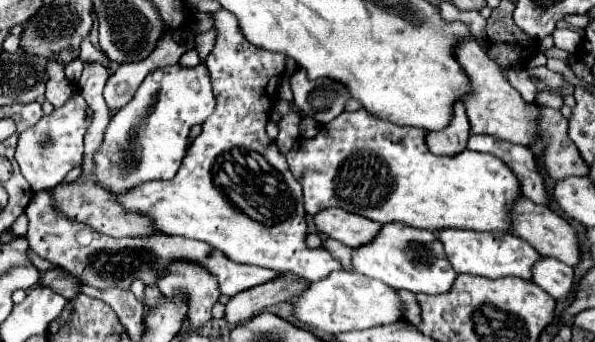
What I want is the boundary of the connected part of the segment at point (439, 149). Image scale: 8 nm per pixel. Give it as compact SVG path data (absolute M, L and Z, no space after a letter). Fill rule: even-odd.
M455 103L447 129L425 133L425 143L437 155L455 155L465 149L467 137L469 137L469 121L465 115L465 107Z

